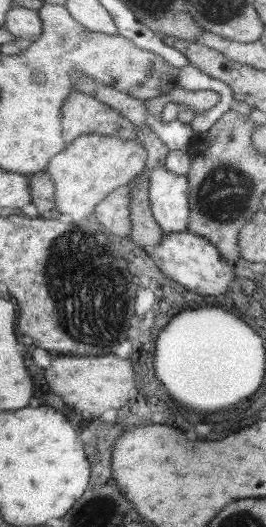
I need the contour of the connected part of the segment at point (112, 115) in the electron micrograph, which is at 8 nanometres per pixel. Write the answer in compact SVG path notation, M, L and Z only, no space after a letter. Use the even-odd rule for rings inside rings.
M69 92L62 104L61 115L61 133L65 143L83 134L115 136L125 141L136 137L134 125L123 114L81 92Z

